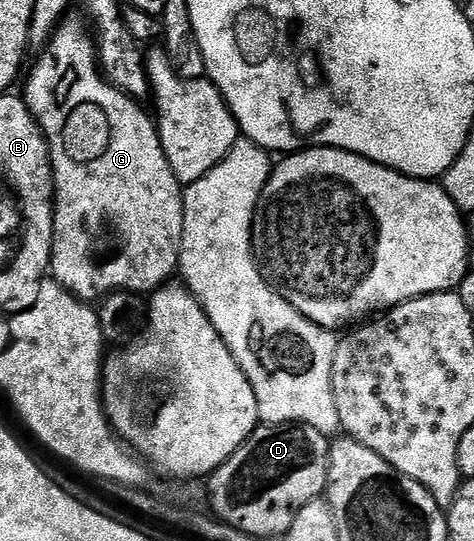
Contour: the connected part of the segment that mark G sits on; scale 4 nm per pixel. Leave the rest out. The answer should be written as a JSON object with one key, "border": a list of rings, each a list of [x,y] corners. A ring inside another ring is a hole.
{"border":[[[67,16],[59,22],[58,26],[54,29],[54,35],[50,37],[50,41],[46,43],[45,46],[41,47],[40,53],[42,54],[38,58],[38,63],[30,70],[30,79],[26,82],[26,92],[24,92],[24,99],[26,101],[28,109],[31,110],[32,116],[38,121],[40,128],[43,130],[44,136],[47,138],[47,144],[50,145],[51,152],[51,164],[55,172],[55,202],[54,202],[54,212],[55,212],[55,238],[54,247],[52,248],[51,254],[51,264],[50,269],[52,271],[53,281],[58,282],[65,289],[74,294],[77,298],[83,300],[94,300],[90,298],[98,298],[97,300],[105,299],[107,294],[115,294],[117,290],[128,290],[131,294],[137,294],[139,296],[149,295],[151,292],[158,289],[159,286],[167,285],[171,281],[170,278],[179,273],[180,267],[178,261],[180,260],[180,252],[182,251],[182,233],[184,232],[184,212],[182,211],[182,191],[183,187],[180,185],[178,177],[172,172],[172,168],[168,164],[168,156],[164,156],[164,148],[162,147],[162,141],[158,135],[158,127],[156,125],[155,119],[150,118],[141,110],[139,103],[135,99],[131,98],[129,94],[126,94],[122,90],[117,90],[114,87],[113,82],[106,81],[101,69],[100,63],[98,61],[98,51],[96,49],[95,39],[92,37],[92,30],[85,21],[81,22],[78,18],[73,18],[73,16]]]}

